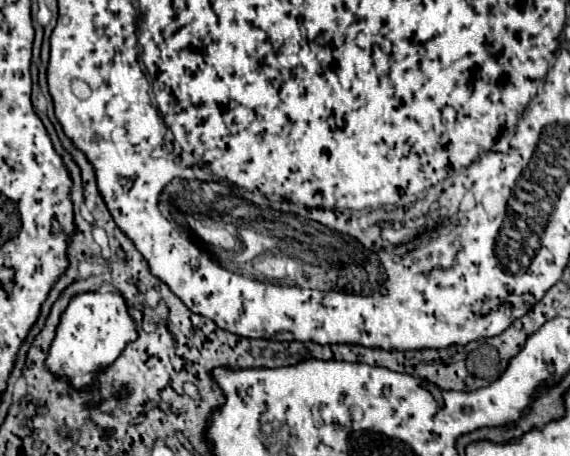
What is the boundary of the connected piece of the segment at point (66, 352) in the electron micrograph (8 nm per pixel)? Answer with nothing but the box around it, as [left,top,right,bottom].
[45,292,137,392]

